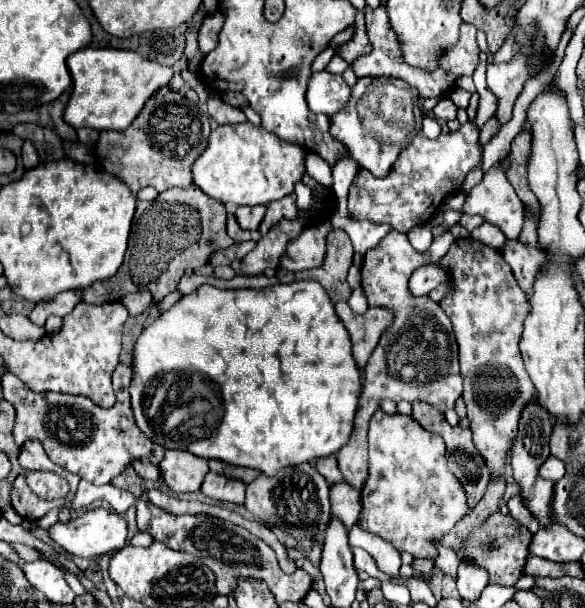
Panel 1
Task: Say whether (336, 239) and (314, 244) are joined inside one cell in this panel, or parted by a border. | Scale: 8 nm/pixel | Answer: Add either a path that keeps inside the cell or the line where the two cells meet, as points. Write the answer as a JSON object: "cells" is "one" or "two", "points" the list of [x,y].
{"cells":"two","points":[[279,268],[286,269],[286,271],[298,272],[305,271],[308,269],[315,269],[316,267],[322,265],[325,257],[326,235],[334,227]]}

